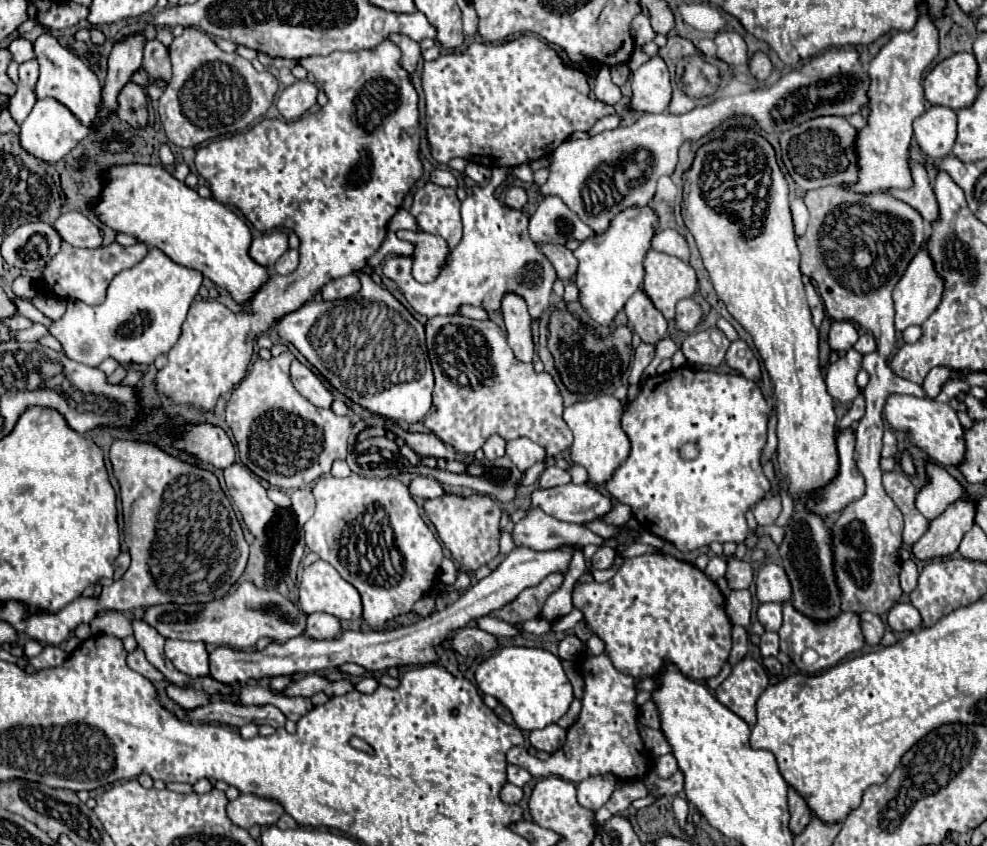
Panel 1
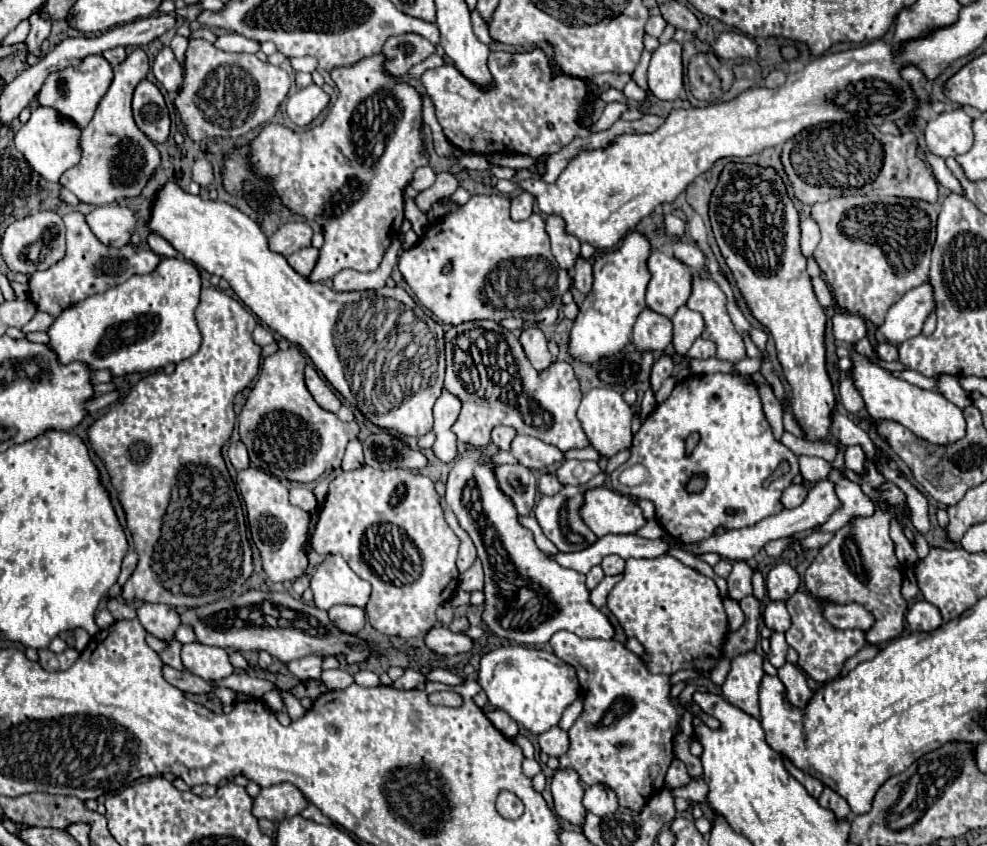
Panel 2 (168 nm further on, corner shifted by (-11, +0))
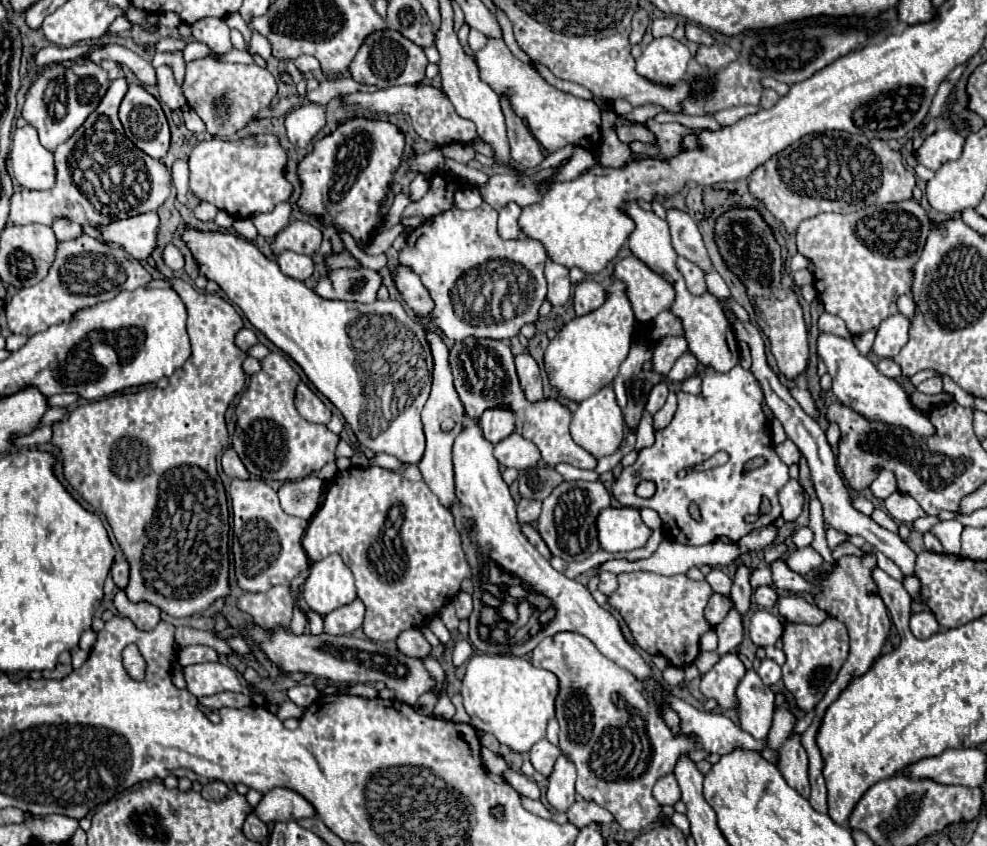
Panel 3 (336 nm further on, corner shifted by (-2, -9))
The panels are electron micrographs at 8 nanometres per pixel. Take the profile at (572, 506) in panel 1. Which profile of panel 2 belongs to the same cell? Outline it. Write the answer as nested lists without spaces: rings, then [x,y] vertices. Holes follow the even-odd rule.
[[[604,486],[582,494],[580,518],[598,538],[606,534],[634,534],[646,522],[632,498]]]

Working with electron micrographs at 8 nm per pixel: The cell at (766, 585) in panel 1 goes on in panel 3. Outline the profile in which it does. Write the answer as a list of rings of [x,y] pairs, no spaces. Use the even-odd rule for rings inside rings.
[[[757,587],[755,591],[753,591],[753,595],[755,595],[755,601],[757,601],[757,605],[761,605],[761,607],[765,607],[765,609],[771,609],[775,603],[777,603],[777,599],[779,599],[779,595],[777,595],[777,591],[775,589],[771,589],[771,587]]]

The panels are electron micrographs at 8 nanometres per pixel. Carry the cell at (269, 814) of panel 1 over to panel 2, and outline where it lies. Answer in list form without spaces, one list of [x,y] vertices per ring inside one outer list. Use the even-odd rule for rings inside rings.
[[[276,784],[262,788],[260,794],[254,798],[252,814],[254,818],[266,818],[266,820],[282,820],[282,818],[292,818],[300,814],[306,808],[308,800],[302,796],[302,792],[294,784]]]

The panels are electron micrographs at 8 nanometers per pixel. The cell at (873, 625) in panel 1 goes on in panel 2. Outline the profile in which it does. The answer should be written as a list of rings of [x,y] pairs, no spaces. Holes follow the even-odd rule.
[[[824,600],[824,616],[834,628],[858,628],[858,630],[870,630],[874,626],[874,616],[858,604],[834,604],[830,600]]]

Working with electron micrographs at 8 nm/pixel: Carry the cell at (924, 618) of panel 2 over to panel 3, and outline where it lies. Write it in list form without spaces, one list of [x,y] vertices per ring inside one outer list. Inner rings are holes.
[[[921,611],[921,613],[911,615],[911,633],[917,639],[927,639],[927,637],[935,635],[937,631],[939,631],[939,625],[937,625],[937,619],[933,613]]]

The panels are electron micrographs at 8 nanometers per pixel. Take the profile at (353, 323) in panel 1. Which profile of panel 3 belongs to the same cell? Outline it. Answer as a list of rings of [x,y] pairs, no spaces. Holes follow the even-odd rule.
[[[189,229],[183,239],[191,247],[201,273],[213,279],[225,295],[241,307],[245,317],[257,327],[271,343],[287,353],[309,377],[309,381],[343,413],[353,429],[357,441],[375,451],[389,453],[403,463],[417,465],[425,451],[425,435],[421,423],[421,409],[431,391],[433,357],[425,331],[405,313],[399,301],[373,301],[369,305],[349,301],[327,301],[311,291],[303,281],[281,273],[273,259],[267,259],[253,243],[231,233],[203,233]],[[391,353],[401,353],[399,361],[391,361]]]

